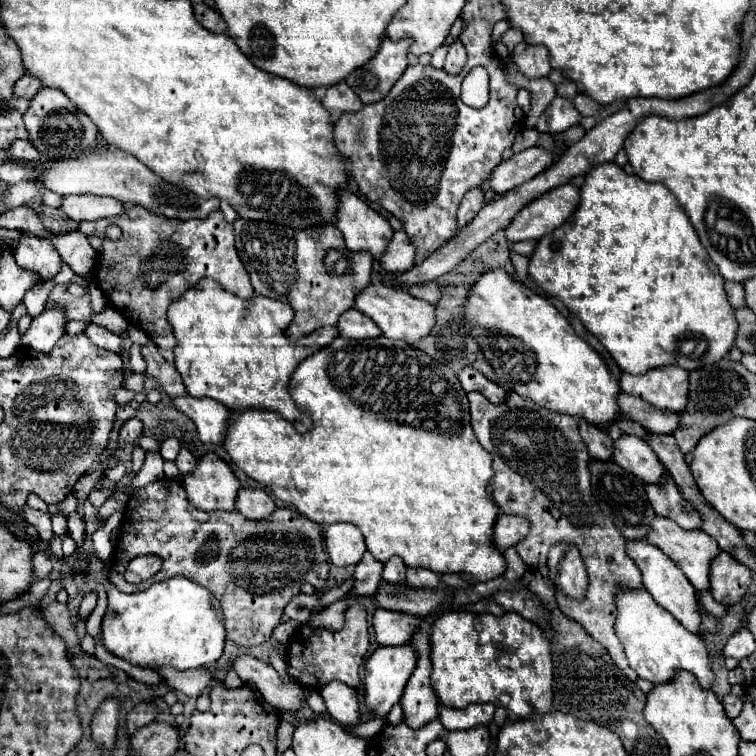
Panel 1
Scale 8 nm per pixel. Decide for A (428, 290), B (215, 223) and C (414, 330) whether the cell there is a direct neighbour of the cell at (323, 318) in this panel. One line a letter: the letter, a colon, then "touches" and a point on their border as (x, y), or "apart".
A: apart
B: touches (241, 260)
C: touches (360, 293)

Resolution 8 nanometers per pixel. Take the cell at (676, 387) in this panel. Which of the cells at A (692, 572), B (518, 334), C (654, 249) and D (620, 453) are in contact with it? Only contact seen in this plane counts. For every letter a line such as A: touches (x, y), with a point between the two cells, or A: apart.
A: apart
B: touches (619, 384)
C: touches (657, 368)
D: apart

